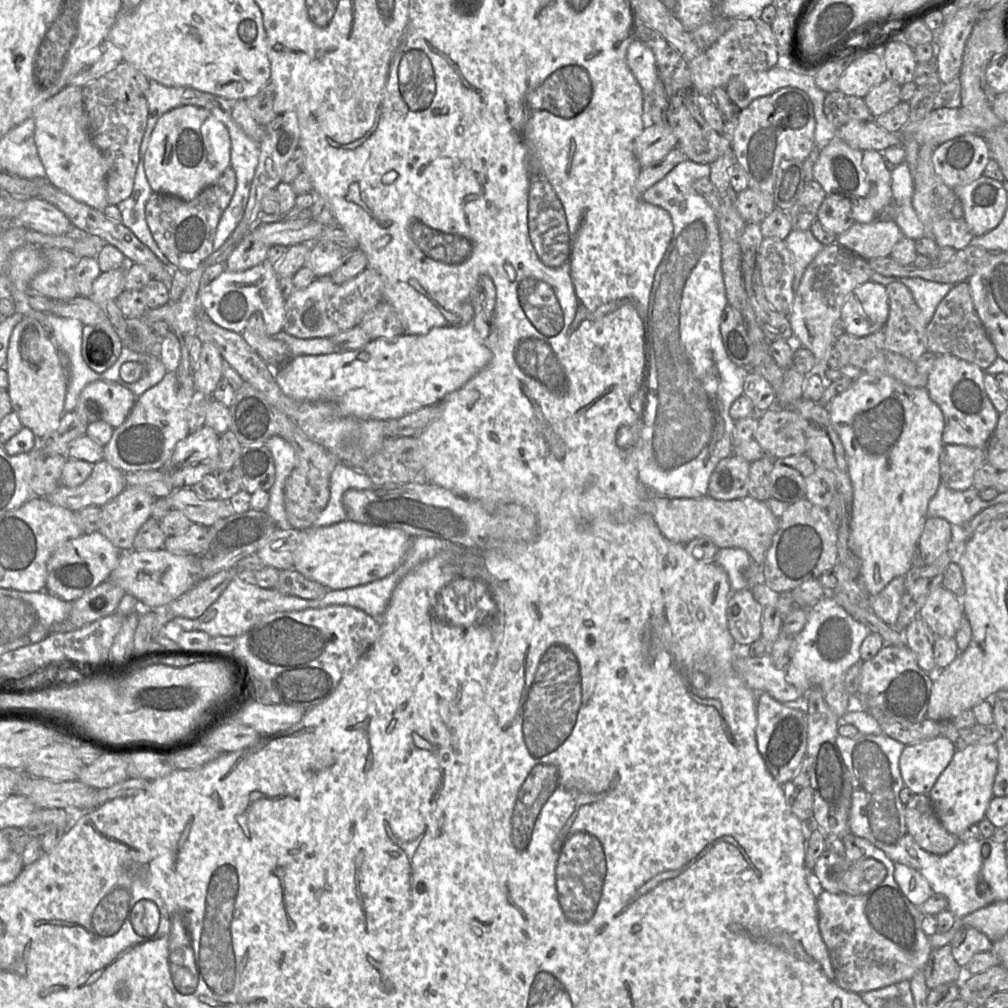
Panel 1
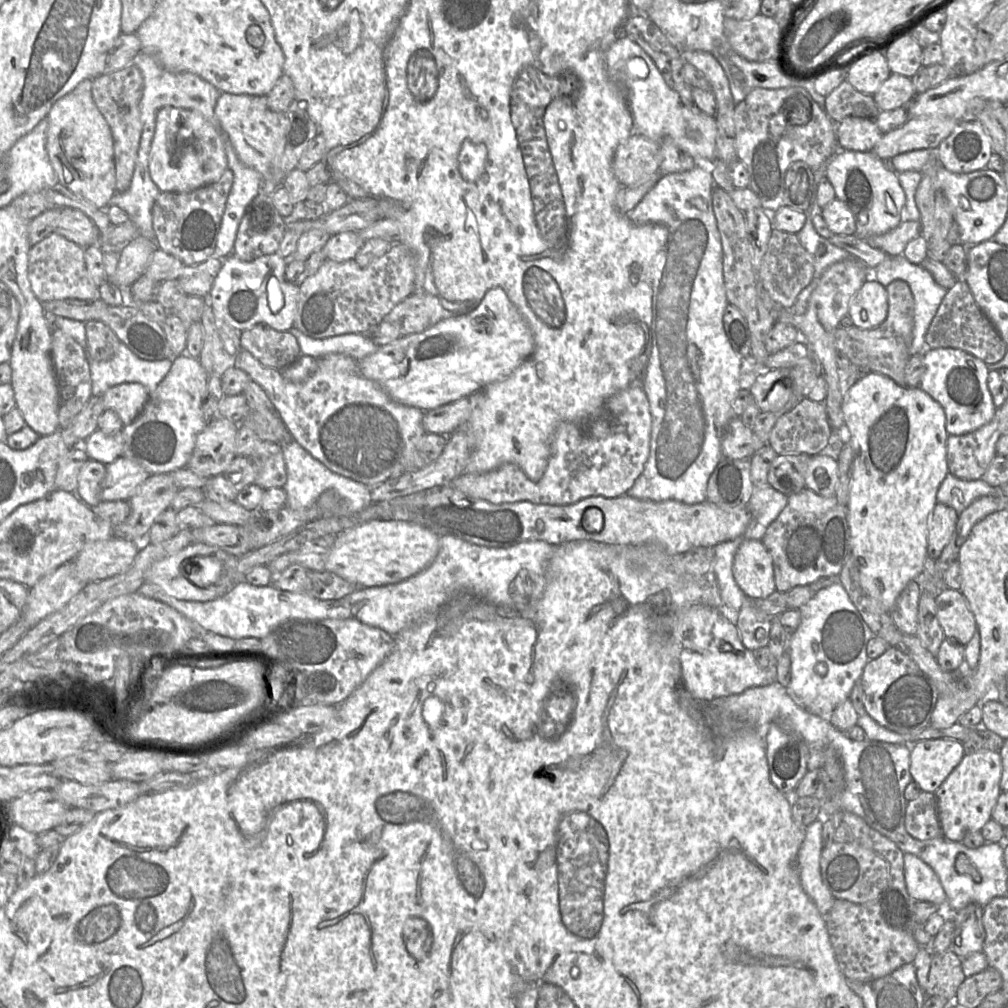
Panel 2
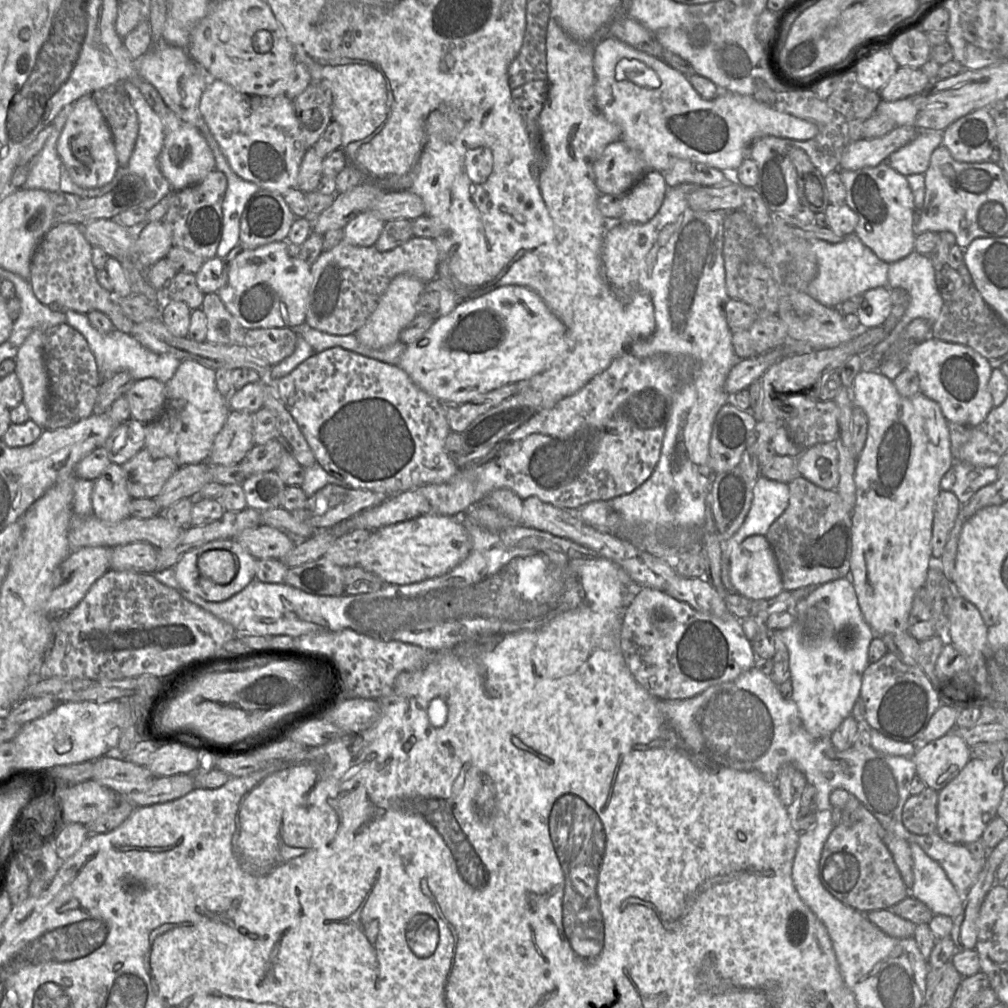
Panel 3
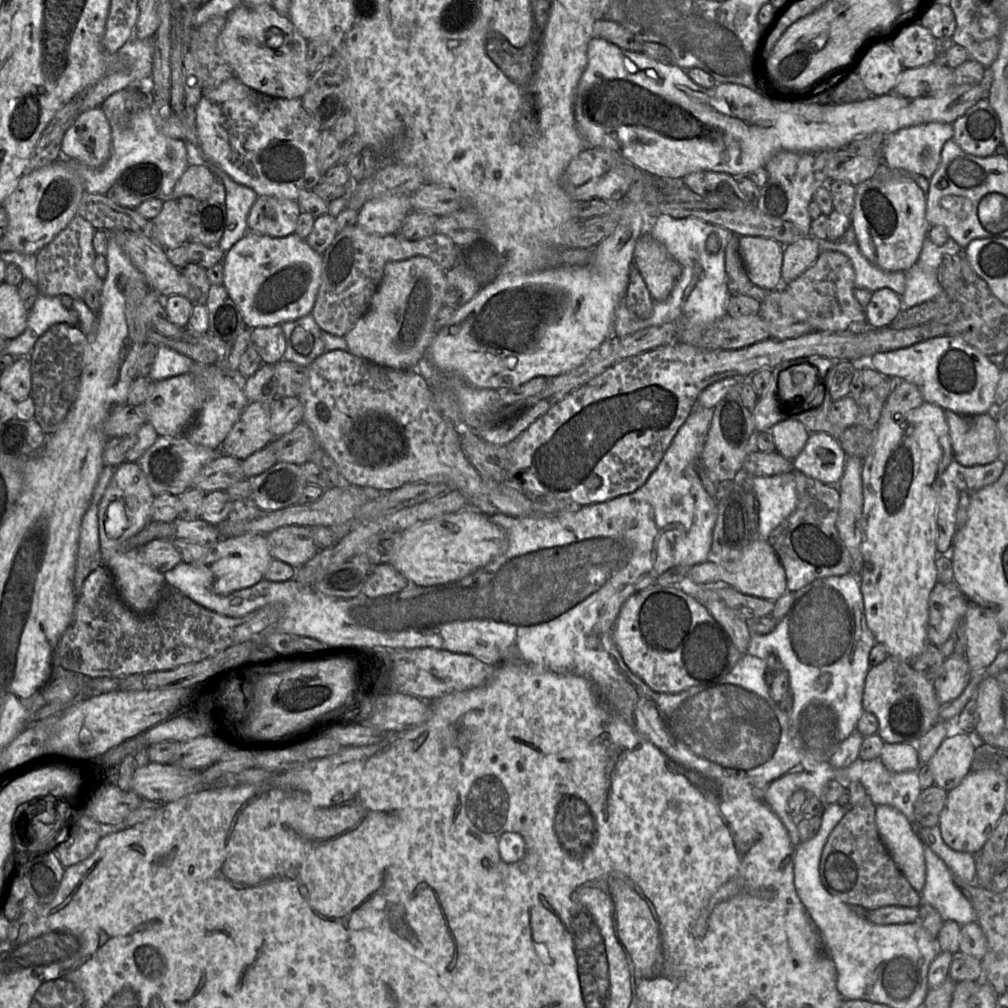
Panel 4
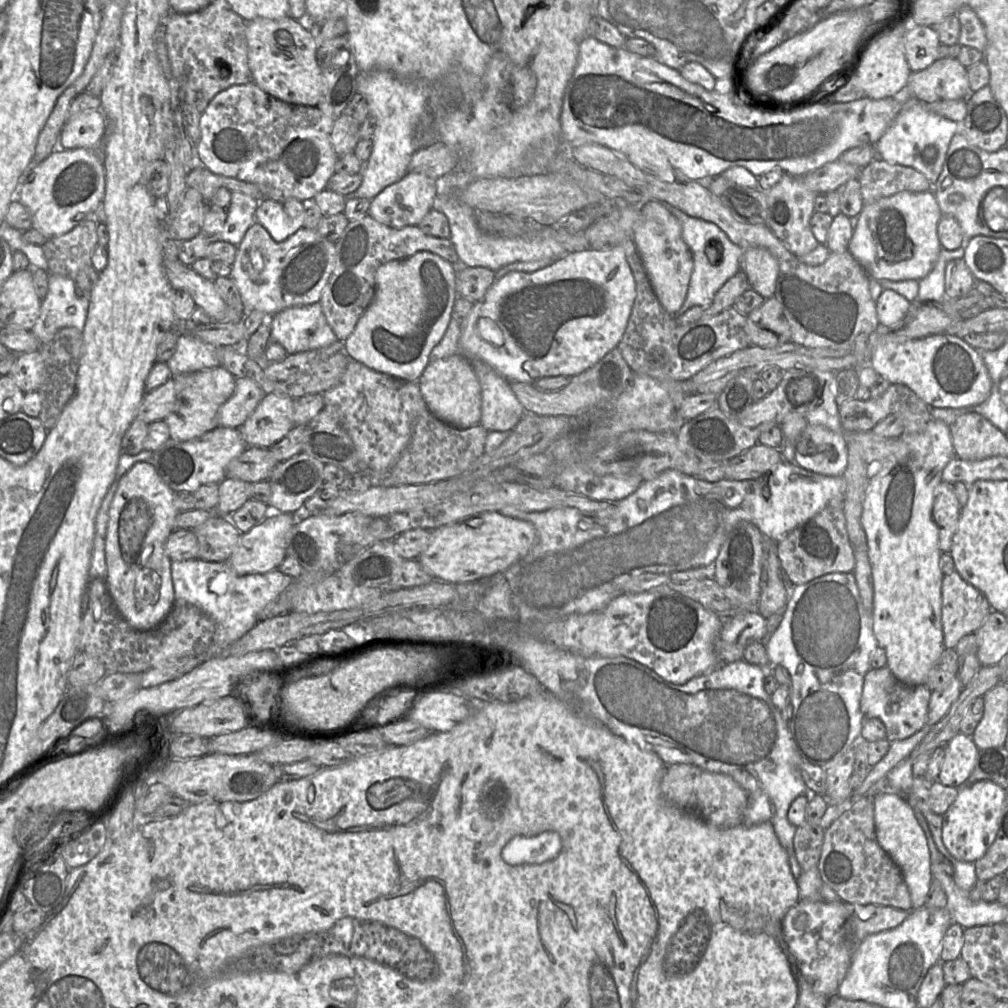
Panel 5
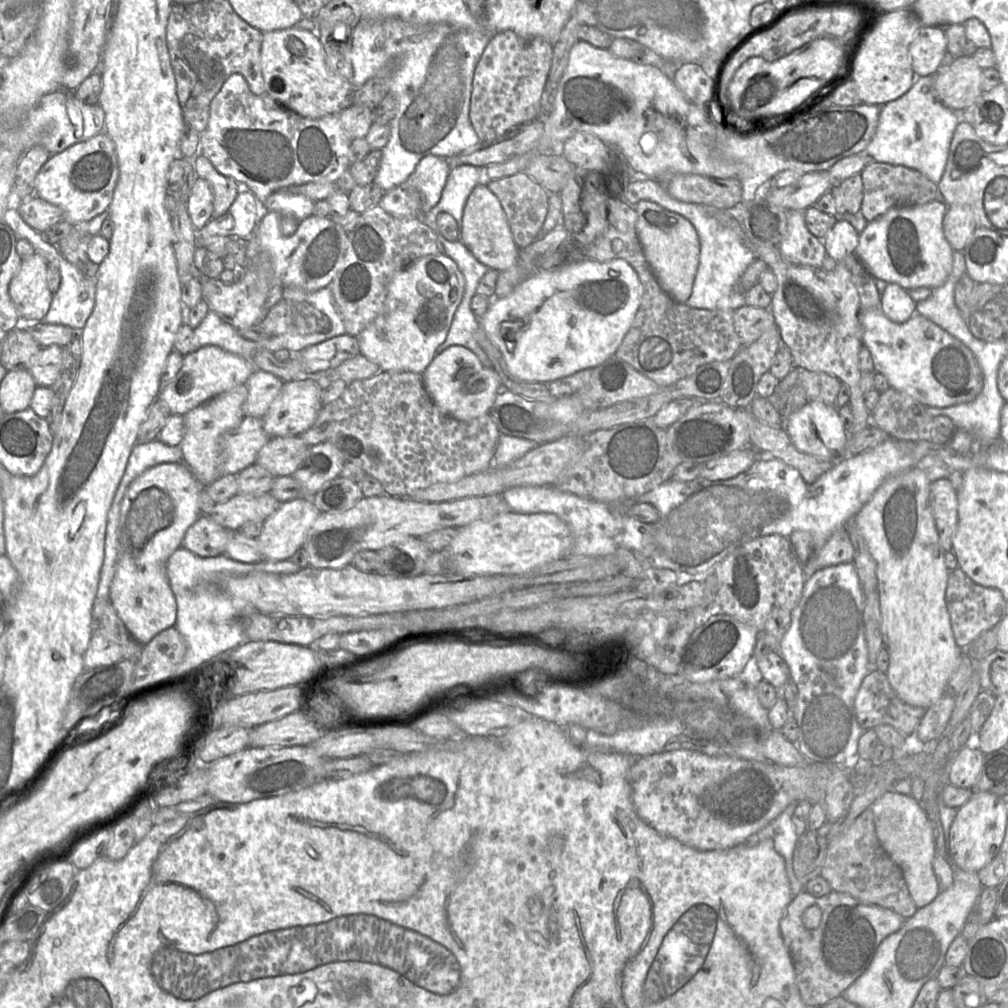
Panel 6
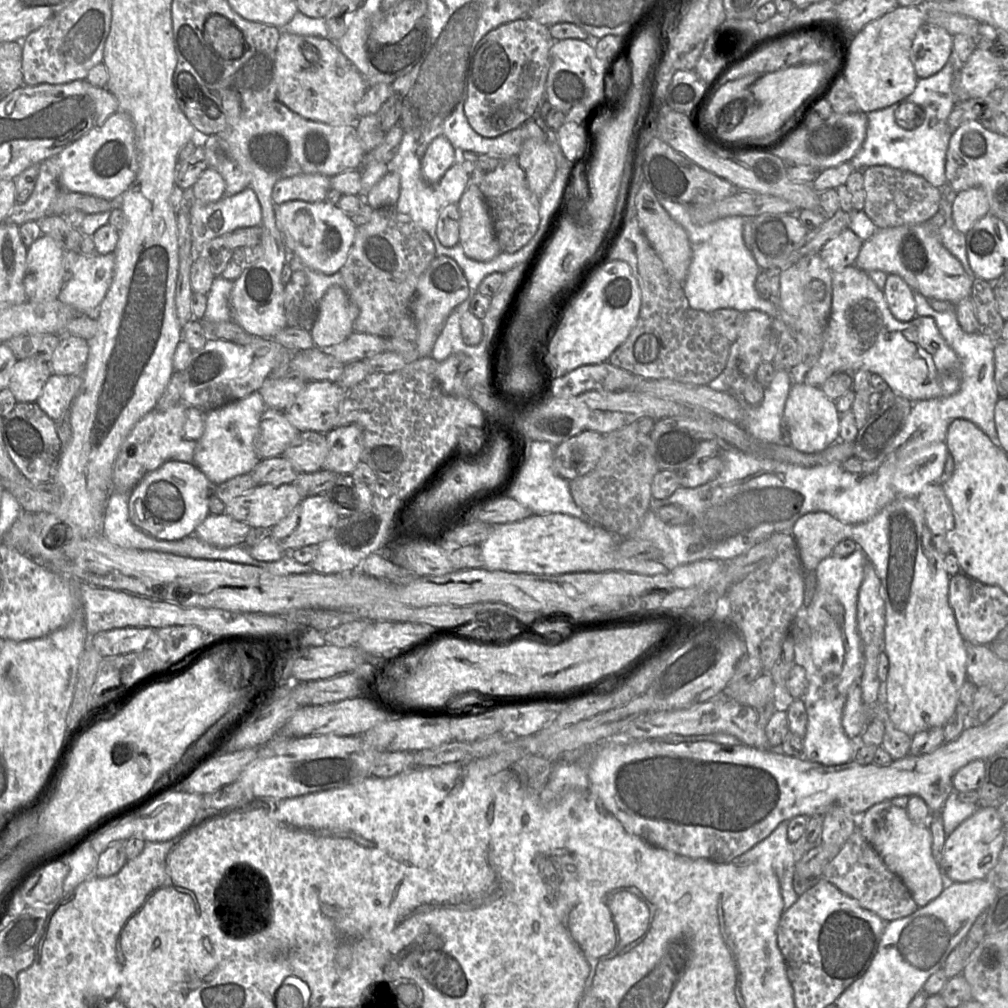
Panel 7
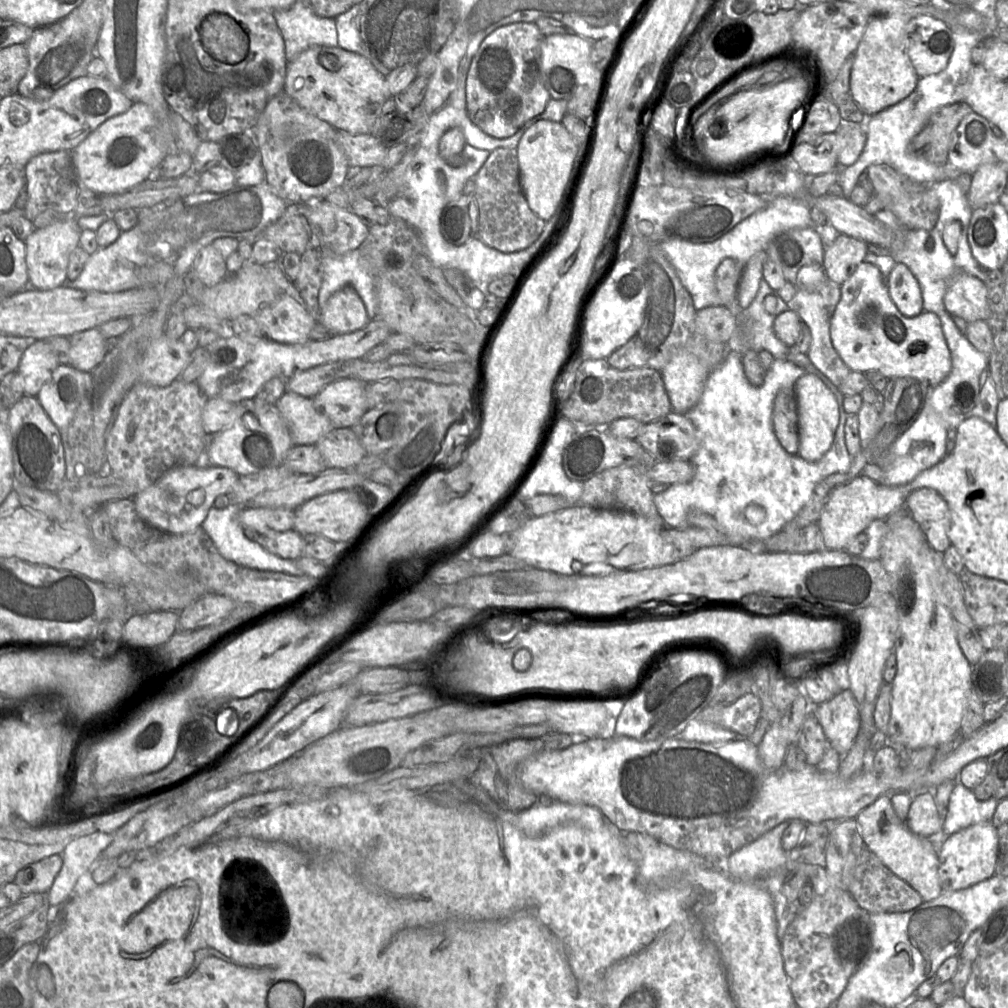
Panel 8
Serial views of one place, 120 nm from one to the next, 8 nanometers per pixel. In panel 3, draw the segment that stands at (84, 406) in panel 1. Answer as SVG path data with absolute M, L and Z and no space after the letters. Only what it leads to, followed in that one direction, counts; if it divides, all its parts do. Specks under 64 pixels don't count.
M153 378L135 381L124 396L129 403L130 418L144 424L156 420L166 406L165 384Z

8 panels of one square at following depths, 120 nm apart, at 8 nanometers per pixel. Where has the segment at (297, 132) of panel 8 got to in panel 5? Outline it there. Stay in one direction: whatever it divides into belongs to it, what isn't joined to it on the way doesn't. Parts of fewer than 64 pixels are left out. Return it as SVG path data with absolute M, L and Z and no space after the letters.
M290 198L285 201L264 199L259 202L255 222L261 224L276 242L283 242L304 225L306 203Z

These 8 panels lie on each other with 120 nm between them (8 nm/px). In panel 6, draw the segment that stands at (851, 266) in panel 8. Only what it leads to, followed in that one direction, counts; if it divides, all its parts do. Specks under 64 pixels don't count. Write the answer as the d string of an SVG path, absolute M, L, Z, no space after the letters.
M838 217L823 242L826 254L836 261L855 254L860 233L847 220Z

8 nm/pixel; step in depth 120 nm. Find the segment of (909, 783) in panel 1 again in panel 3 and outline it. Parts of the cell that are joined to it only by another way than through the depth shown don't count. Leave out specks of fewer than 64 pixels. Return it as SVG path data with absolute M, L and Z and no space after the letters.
M953 733L927 744L920 744L911 758L916 775L937 792L951 782L970 760L970 748Z

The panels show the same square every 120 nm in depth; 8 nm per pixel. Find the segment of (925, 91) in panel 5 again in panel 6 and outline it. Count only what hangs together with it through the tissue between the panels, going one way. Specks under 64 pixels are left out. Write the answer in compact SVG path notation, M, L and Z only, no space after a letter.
M973 56L955 57L949 66L940 65L936 72L935 91L939 101L952 110L969 109L983 94L982 72Z

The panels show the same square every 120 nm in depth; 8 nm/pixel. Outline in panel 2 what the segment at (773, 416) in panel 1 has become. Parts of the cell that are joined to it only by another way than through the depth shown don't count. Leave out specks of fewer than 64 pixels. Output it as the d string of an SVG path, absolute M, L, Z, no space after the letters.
M804 398L792 410L781 416L771 430L768 444L778 455L821 454L829 444L832 427L825 403L818 403Z

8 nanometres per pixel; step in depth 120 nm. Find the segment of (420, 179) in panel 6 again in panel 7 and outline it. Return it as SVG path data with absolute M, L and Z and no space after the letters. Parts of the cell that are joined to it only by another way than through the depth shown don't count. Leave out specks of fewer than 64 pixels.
M444 136L435 138L421 160L423 180L433 185L438 183L446 171L457 161L457 150Z

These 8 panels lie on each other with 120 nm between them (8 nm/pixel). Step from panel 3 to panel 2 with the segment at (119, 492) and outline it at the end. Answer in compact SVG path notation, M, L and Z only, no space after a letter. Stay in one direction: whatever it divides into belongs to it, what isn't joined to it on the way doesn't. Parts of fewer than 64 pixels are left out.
M89 459L80 469L75 493L91 508L101 502L101 485L105 474L106 465L95 460Z

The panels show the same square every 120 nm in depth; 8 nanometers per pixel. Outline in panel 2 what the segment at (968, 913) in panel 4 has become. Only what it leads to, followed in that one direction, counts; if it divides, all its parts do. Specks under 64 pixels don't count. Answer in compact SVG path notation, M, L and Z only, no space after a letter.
M904 854L904 875L914 901L946 906L947 896L935 871L917 856Z

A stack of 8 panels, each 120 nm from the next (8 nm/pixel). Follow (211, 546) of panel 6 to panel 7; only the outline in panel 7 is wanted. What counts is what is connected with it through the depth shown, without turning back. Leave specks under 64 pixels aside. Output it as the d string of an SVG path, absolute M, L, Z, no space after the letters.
M227 514L208 515L195 529L194 536L219 548L244 545L252 528Z

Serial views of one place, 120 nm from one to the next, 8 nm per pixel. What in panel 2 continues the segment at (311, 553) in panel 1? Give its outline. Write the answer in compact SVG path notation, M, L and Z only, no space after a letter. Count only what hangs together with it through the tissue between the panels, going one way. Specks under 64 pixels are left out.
M372 520L337 535L325 571L332 572L358 587L399 583L426 569L436 558L440 536L407 521Z

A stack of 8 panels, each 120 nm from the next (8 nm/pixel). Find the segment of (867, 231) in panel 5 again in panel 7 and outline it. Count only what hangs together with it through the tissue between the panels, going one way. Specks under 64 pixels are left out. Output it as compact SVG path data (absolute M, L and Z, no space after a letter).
M938 211L929 221L921 224L879 228L863 242L854 265L866 272L880 270L899 275L914 292L957 305L962 299L971 297L973 279L943 246L939 230L944 222L944 216Z

